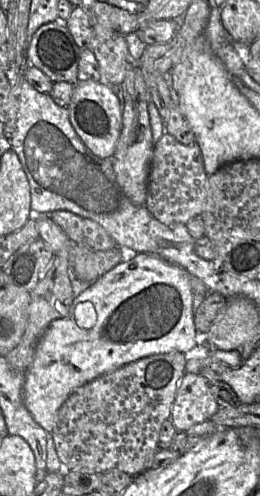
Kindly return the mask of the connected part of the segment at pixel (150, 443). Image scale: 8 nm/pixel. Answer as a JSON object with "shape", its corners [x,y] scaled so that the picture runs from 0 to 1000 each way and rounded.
{"shape":[[[700,710],[581,716],[400,754],[292,784],[231,821],[223,849],[196,873],[246,946],[338,946],[377,956],[450,946],[512,962],[585,946],[592,919],[615,905],[612,871],[627,851],[654,845],[715,730]]]}

